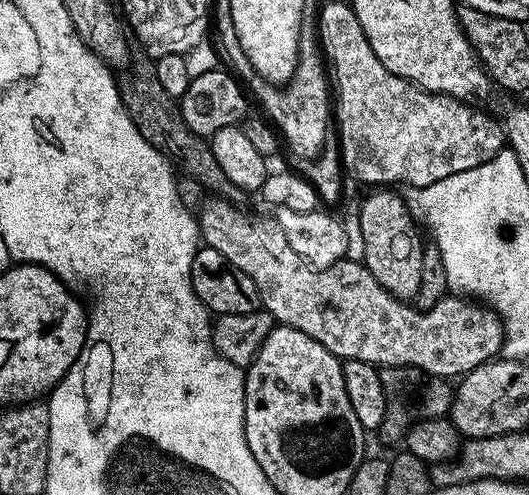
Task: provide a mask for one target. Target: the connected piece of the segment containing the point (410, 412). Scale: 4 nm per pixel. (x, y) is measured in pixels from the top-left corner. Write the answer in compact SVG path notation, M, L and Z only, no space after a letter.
M385 365L379 369L381 387L385 391L385 419L377 430L387 441L402 442L418 421L447 417L451 411L453 385L448 378L418 369L416 365Z

